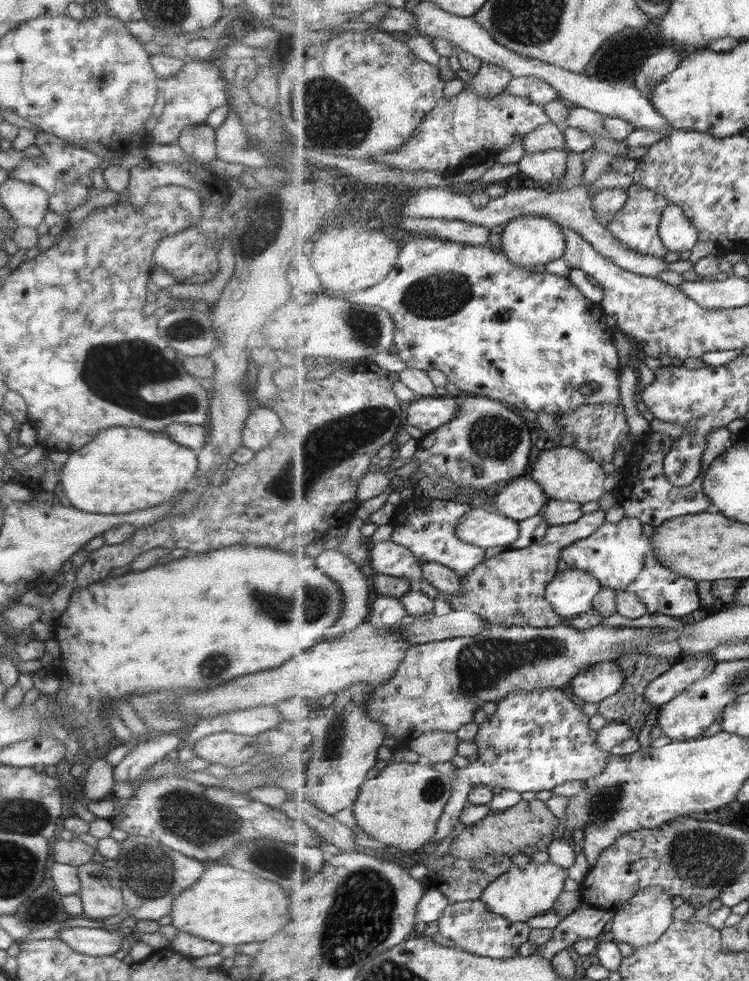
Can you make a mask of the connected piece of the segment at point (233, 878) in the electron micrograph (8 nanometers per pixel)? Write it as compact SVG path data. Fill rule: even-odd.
M221 864L207 866L195 886L176 894L167 915L175 930L221 947L261 942L289 921L287 894L277 884Z

